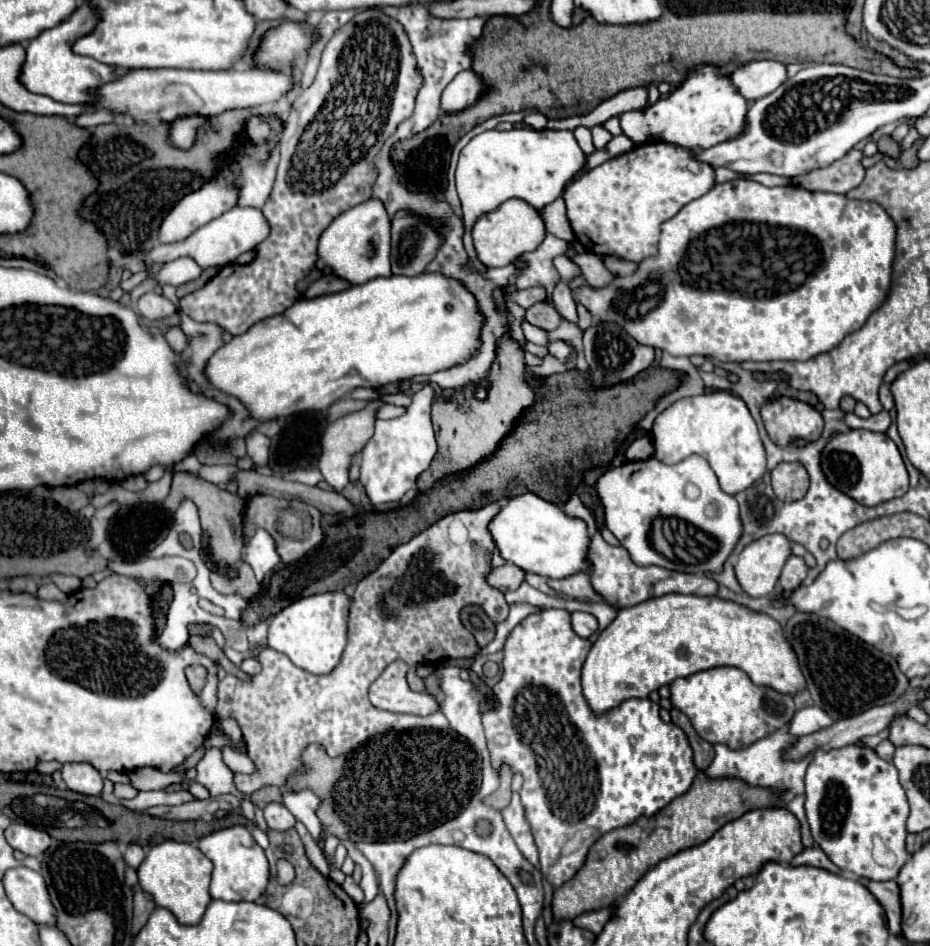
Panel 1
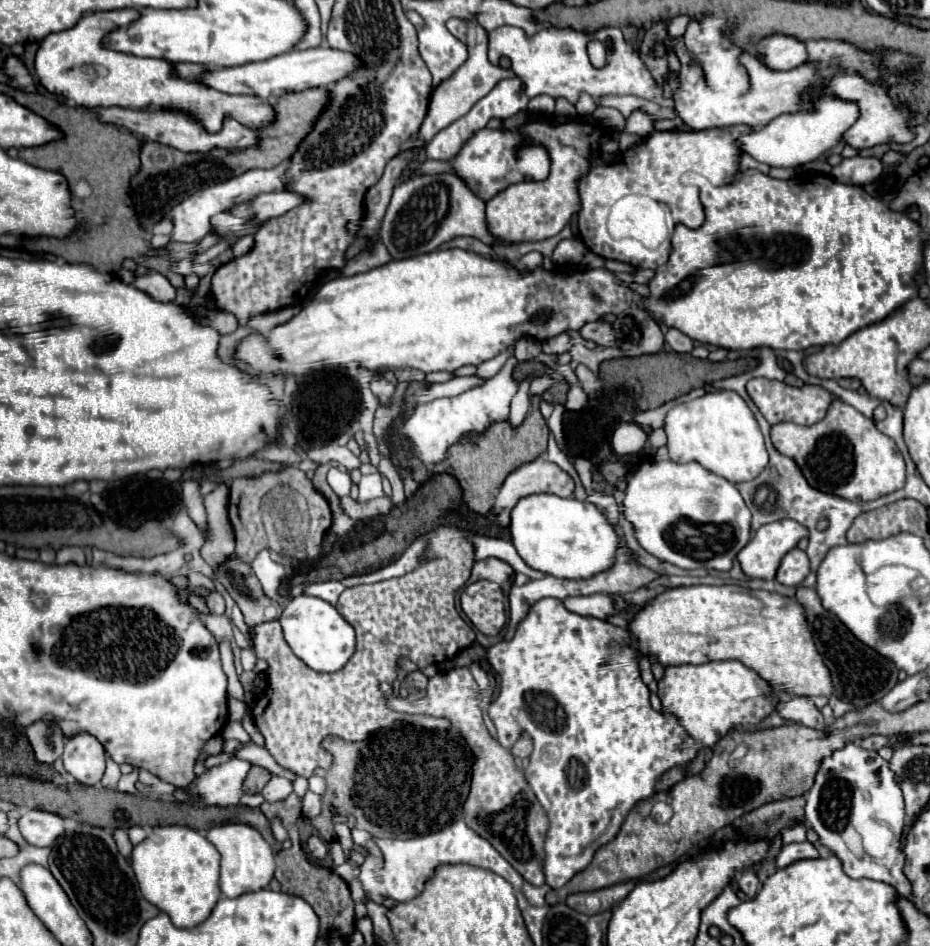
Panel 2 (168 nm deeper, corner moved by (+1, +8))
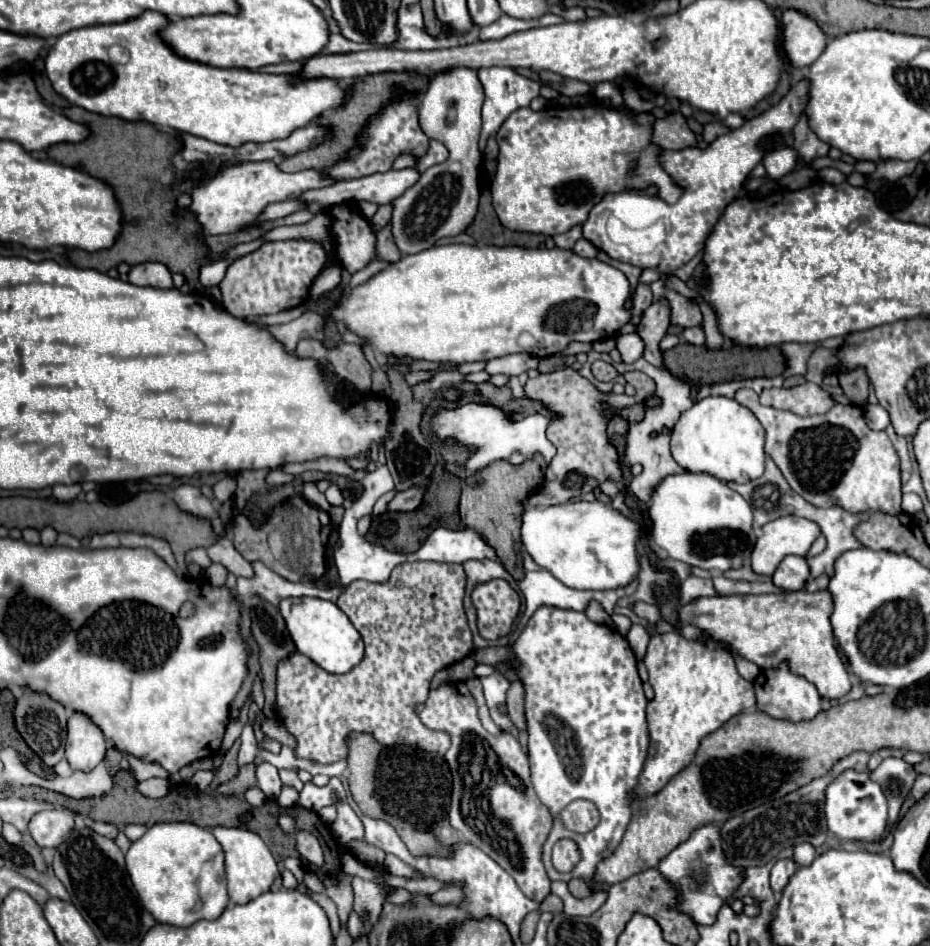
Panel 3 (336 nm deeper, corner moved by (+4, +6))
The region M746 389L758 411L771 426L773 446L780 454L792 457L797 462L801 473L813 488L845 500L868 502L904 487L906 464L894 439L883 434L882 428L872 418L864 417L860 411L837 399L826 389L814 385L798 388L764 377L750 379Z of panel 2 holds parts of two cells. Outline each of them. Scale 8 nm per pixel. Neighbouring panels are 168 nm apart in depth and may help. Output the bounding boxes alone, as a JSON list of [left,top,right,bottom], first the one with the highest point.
[[746,377,835,426],[770,399,906,502]]

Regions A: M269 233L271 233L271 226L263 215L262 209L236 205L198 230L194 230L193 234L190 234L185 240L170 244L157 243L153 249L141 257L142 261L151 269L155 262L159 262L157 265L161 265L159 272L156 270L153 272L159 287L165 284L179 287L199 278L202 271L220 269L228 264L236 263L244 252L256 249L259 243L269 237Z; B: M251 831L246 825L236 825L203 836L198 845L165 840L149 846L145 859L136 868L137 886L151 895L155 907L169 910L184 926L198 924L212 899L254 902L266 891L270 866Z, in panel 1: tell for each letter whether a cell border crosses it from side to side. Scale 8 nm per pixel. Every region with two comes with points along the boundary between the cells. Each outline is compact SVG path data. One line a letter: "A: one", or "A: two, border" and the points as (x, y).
A: two, border (160, 264), (183, 255), (188, 255), (194, 259), (202, 270)
B: two, border (198, 845), (198, 849), (212, 863), (209, 882), (209, 895), (211, 899)

